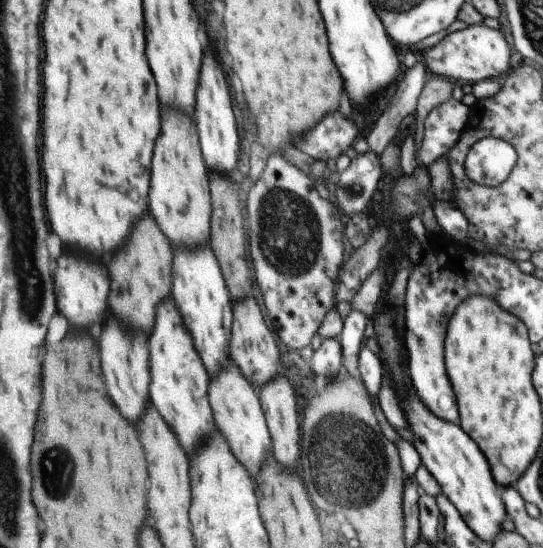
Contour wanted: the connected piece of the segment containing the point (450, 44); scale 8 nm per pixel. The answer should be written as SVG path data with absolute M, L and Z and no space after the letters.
M479 24L447 34L433 48L427 48L419 58L423 60L429 76L443 76L449 78L453 84L475 86L477 82L491 80L505 72L509 60L509 44L505 44L503 34L499 30L491 30Z

